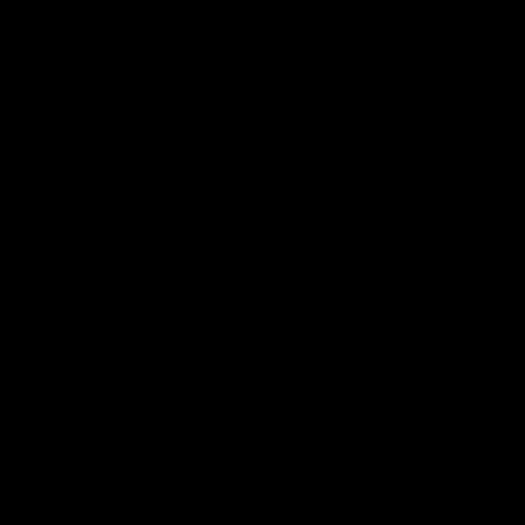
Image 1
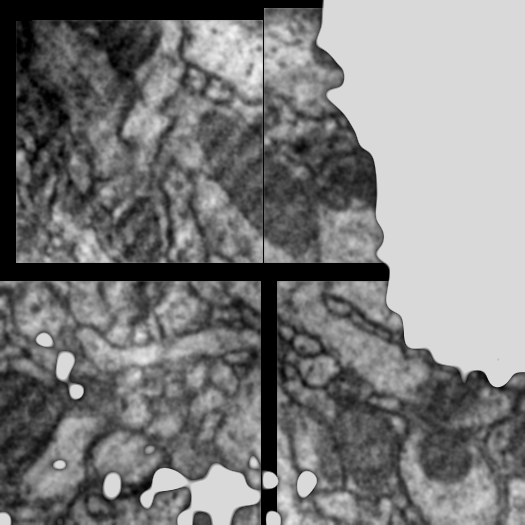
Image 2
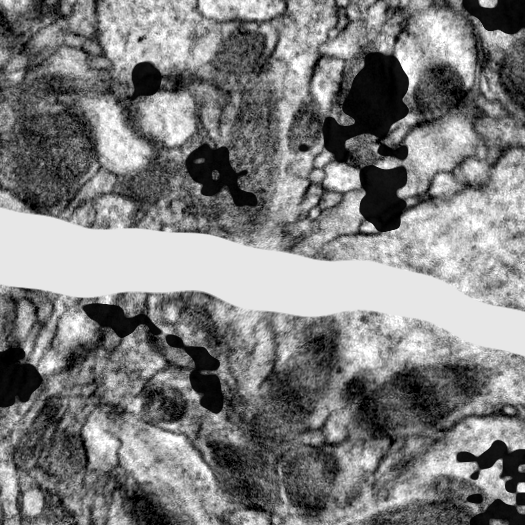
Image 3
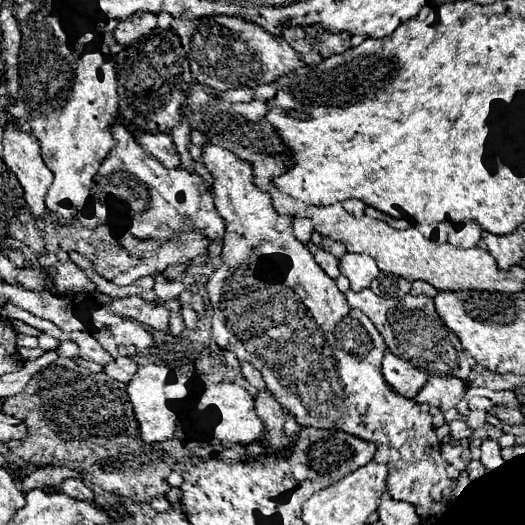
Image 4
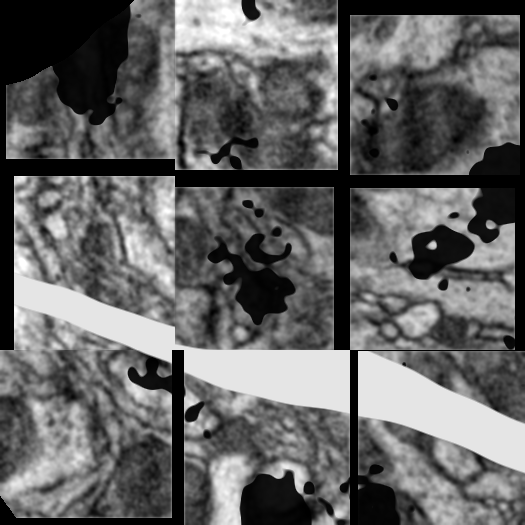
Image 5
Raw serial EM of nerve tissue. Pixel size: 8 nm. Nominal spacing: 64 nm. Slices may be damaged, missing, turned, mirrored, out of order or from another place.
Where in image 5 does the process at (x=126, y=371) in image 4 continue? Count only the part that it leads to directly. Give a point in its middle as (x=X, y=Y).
(x=190, y=447)

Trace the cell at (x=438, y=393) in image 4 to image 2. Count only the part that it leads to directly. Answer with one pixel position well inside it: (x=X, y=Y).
(x=339, y=504)

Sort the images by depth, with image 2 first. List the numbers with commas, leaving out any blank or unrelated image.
2, 5, 3, 4

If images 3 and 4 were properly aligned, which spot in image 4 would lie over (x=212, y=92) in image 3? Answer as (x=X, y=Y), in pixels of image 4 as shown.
(x=278, y=428)

